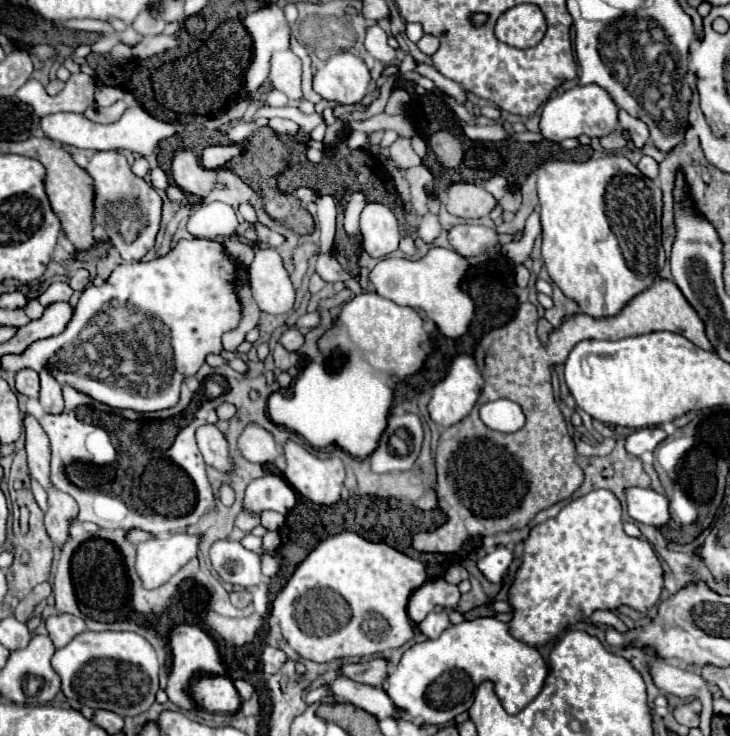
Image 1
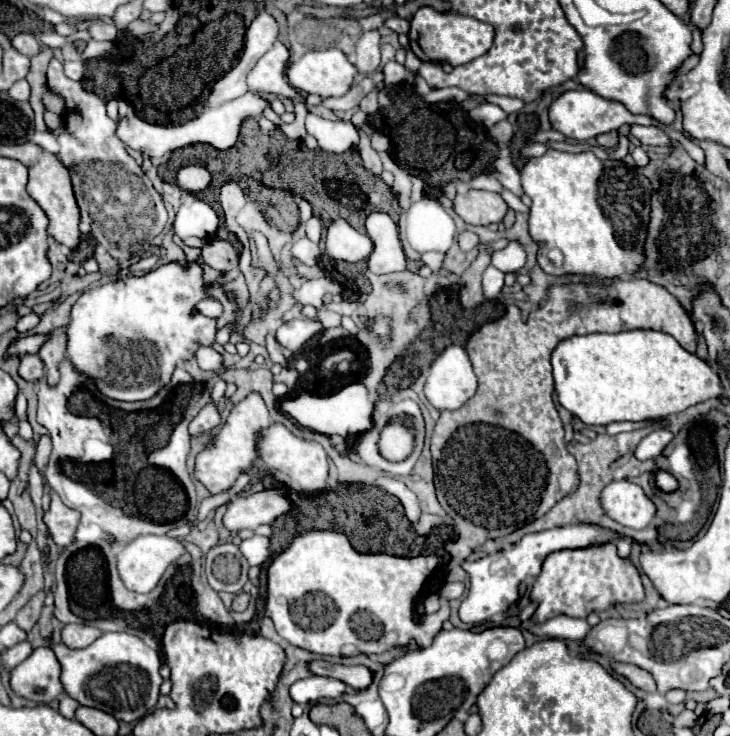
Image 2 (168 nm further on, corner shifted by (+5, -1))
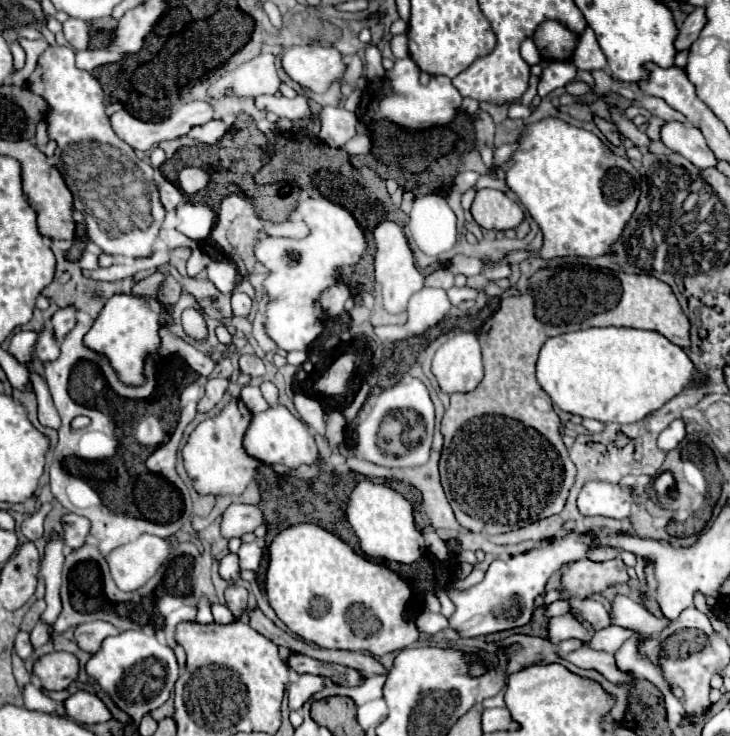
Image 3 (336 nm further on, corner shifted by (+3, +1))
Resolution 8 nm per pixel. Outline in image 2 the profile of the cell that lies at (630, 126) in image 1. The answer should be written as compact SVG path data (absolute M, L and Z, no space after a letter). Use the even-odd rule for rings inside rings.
M632 126L630 132L642 144L648 144L648 146L670 146L672 144L668 134L664 130L660 130L658 126Z

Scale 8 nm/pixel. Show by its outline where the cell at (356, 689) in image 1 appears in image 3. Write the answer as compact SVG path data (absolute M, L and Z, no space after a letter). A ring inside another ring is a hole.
M302 674L296 676L294 682L288 686L288 706L290 710L300 710L308 698L312 698L316 692L320 692L326 684L326 678L314 676L314 674Z

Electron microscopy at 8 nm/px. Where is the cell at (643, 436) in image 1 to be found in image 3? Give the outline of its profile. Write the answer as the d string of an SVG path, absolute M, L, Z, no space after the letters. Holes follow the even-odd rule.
M674 420L660 436L658 436L658 448L664 450L664 452L670 452L672 448L676 448L682 438L686 436L686 430L684 430L684 422L682 420Z

